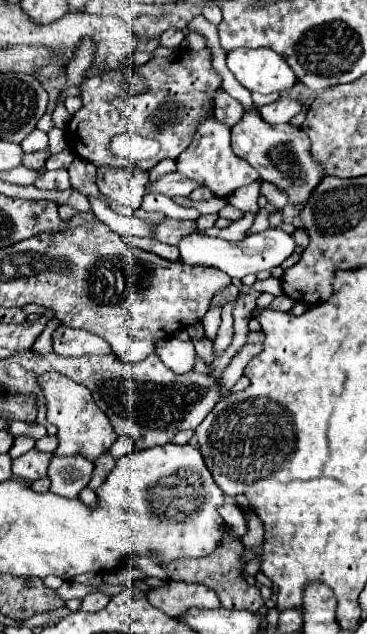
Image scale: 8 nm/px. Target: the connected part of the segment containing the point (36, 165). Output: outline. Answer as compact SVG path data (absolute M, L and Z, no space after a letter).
M47 148L38 152L25 153L23 156L23 165L32 170L40 170L44 167L47 158L49 158L47 156Z

